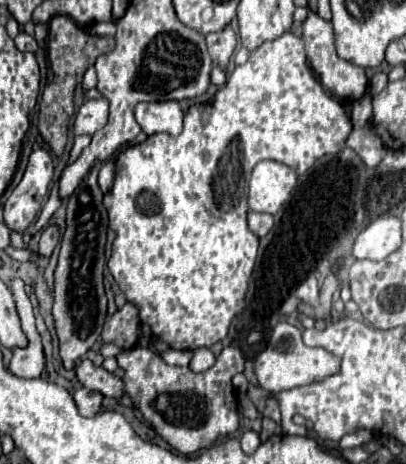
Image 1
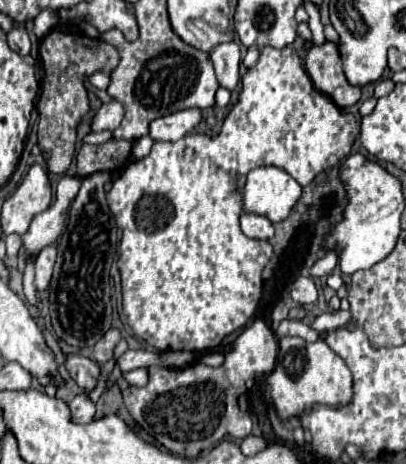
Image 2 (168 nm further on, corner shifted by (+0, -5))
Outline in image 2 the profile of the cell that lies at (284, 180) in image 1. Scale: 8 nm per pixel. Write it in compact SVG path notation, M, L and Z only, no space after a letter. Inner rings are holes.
M260 166L248 172L244 186L244 210L282 222L298 202L302 186L278 166Z

